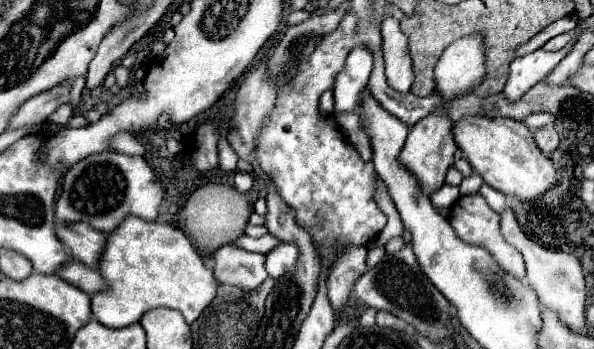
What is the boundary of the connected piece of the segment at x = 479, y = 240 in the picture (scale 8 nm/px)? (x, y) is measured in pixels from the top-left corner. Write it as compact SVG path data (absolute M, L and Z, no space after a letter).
M474 193L474 195L466 195L466 197L460 197L454 207L452 207L452 213L450 213L450 223L456 231L456 235L460 239L464 239L466 243L472 243L472 245L482 245L486 247L494 259L500 263L500 267L506 271L506 273L512 273L520 279L524 279L524 259L520 255L520 251L512 245L508 245L500 233L500 215L488 207L486 199L480 195L480 193Z

